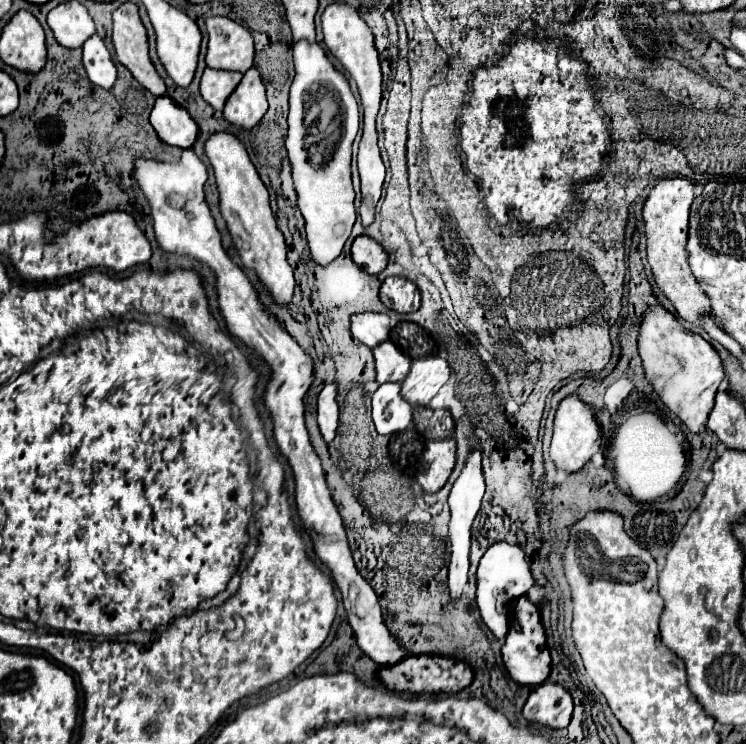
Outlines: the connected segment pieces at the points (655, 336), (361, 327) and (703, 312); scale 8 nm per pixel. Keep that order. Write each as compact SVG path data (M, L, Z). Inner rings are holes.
M650 306L644 314L640 324L638 350L646 380L652 384L654 392L660 396L666 408L674 412L690 432L702 432L706 428L708 412L714 406L718 386L724 380L724 368L718 352L700 334L686 330L662 306Z
M364 312L364 314L352 316L352 336L370 348L386 342L390 336L390 330L392 326L386 314Z
M672 178L672 180L660 180L646 204L644 204L644 224L646 224L646 240L648 240L648 264L652 266L654 282L664 292L664 296L672 302L678 316L694 326L700 326L700 316L712 316L710 298L700 288L696 278L692 276L692 270L688 266L688 214L690 204L694 200L694 184L686 178Z

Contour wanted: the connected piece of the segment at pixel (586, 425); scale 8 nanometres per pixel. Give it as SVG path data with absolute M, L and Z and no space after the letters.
M578 396L564 398L554 418L554 434L552 434L552 446L550 446L550 456L556 468L568 474L580 472L598 450L600 450L600 426L596 422L592 408L580 402Z

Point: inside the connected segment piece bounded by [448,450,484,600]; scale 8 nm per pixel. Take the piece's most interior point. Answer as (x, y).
(467, 492)

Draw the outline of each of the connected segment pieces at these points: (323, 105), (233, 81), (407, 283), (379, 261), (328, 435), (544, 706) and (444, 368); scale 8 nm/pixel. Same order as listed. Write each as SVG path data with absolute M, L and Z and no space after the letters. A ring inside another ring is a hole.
M298 40L292 46L296 76L290 88L290 112L288 112L288 138L286 150L292 164L292 178L298 192L298 208L306 220L306 234L312 258L326 266L340 252L348 240L356 212L354 212L354 188L350 174L352 142L358 132L358 102L350 90L344 74L340 74L320 44ZM336 92L340 110L334 110L334 102L324 94Z
M206 68L200 82L200 94L212 108L222 110L228 96L234 92L240 80L242 80L240 72L220 72L220 70Z
M390 276L380 288L380 300L390 310L414 312L420 308L420 290L408 278Z
M358 236L352 244L352 260L368 274L380 274L388 264L388 254L374 238Z
M326 384L318 396L318 426L324 442L332 442L338 428L338 402L336 402L338 384Z
M558 682L540 684L524 704L524 718L532 722L540 722L550 728L566 728L572 718L572 696Z
M428 356L412 362L412 370L402 382L402 396L414 406L428 406L438 390L448 382L450 366L440 356Z

